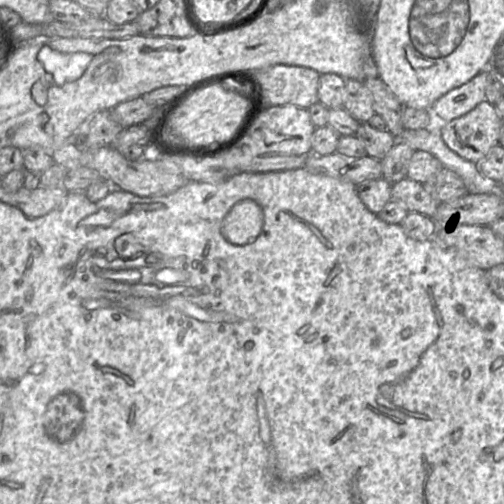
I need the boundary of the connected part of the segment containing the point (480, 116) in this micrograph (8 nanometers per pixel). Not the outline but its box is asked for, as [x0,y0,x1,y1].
[438,101,503,164]

